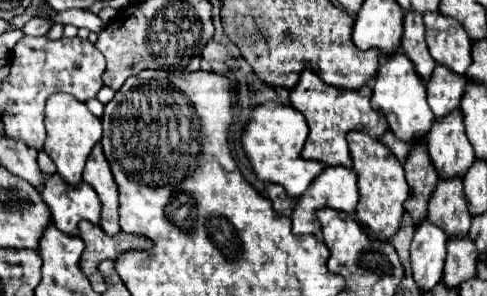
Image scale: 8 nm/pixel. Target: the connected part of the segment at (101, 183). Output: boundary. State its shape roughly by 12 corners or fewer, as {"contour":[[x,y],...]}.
{"contour":[[101,144],[85,164],[83,182],[103,204],[101,222],[119,234],[119,192]]}

